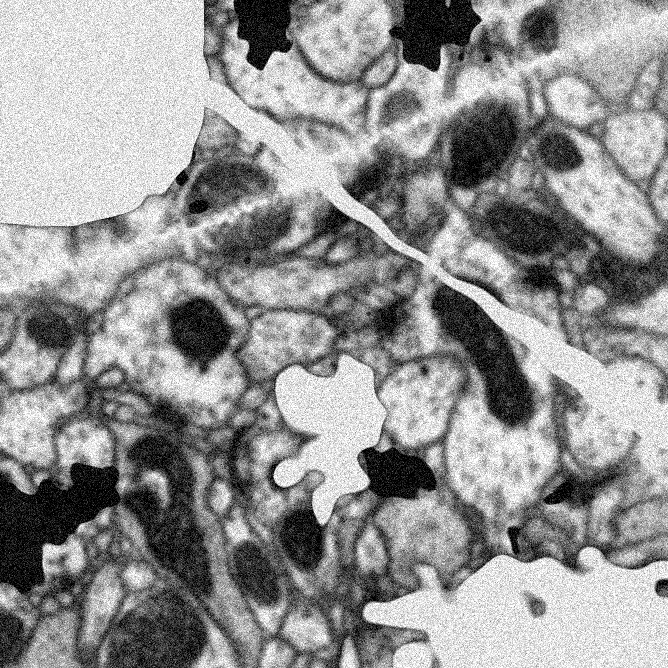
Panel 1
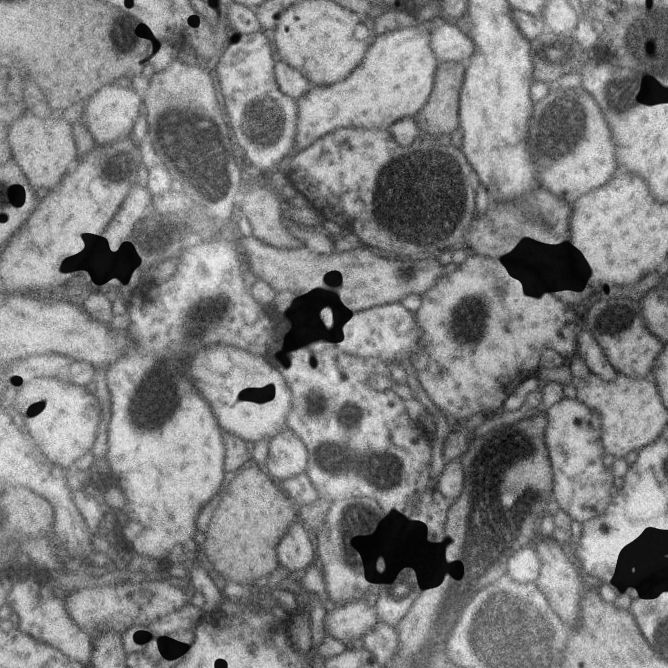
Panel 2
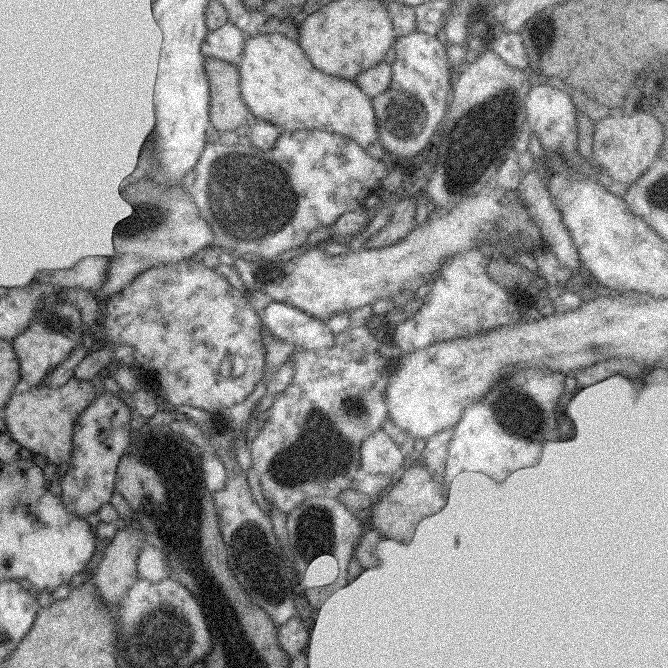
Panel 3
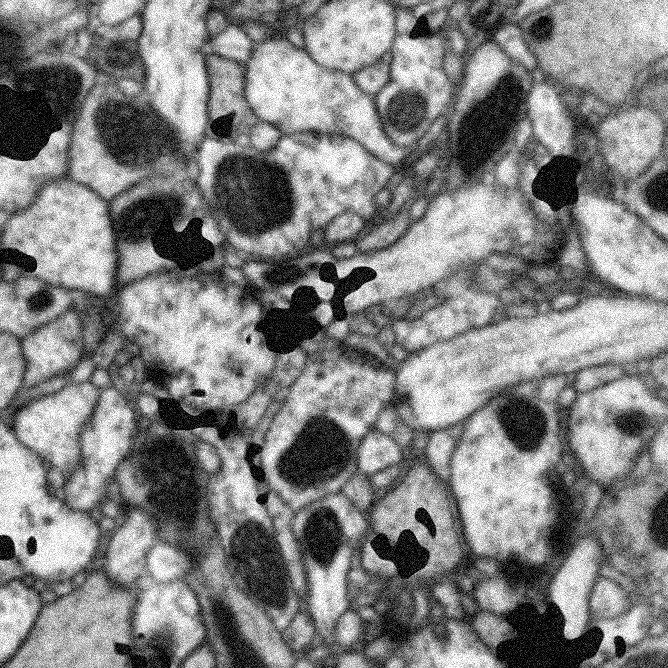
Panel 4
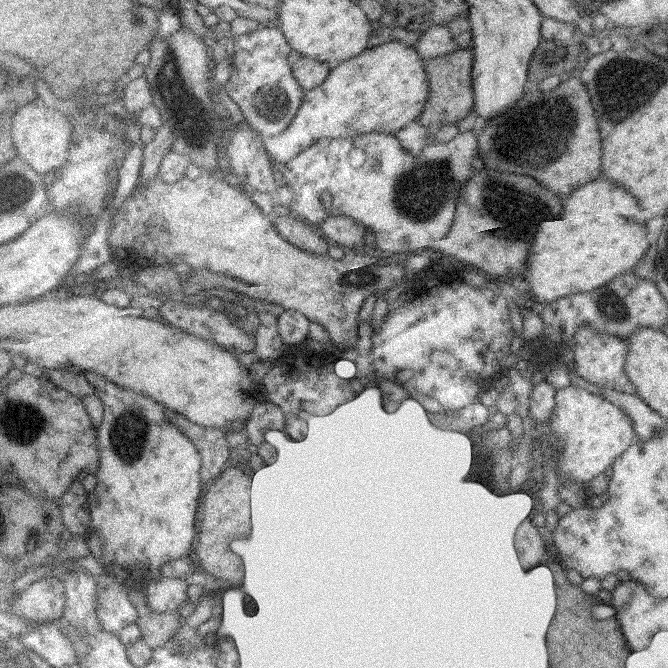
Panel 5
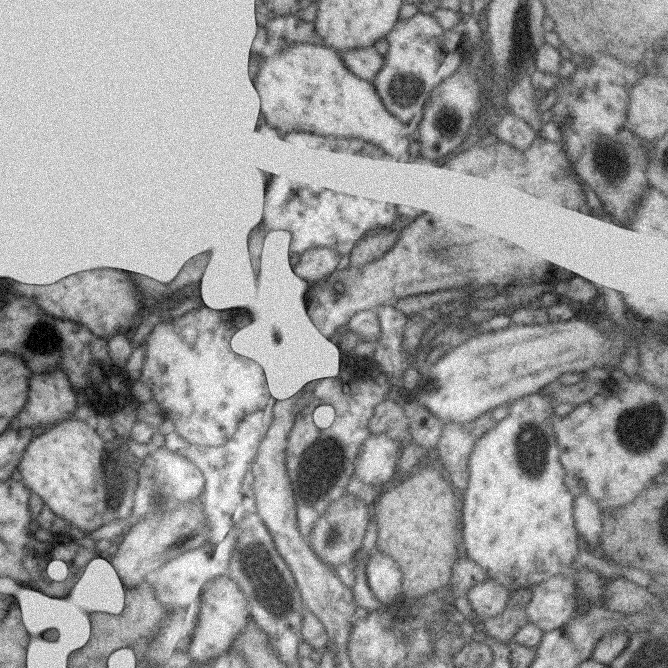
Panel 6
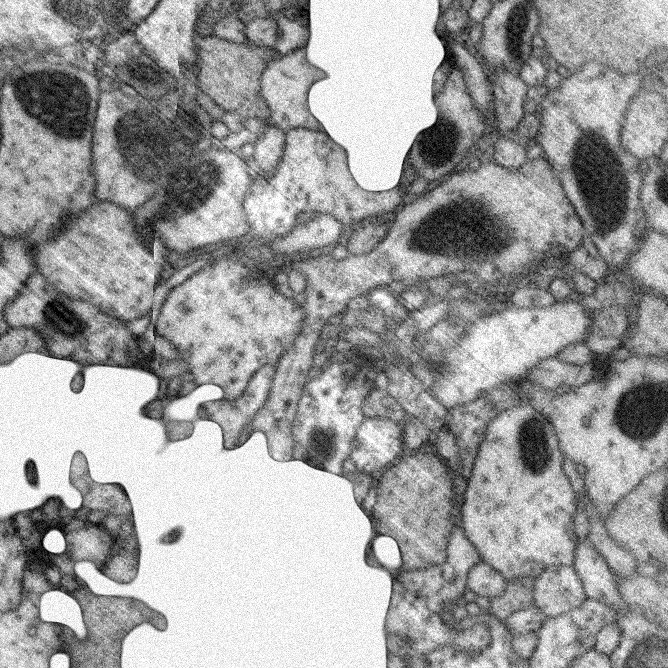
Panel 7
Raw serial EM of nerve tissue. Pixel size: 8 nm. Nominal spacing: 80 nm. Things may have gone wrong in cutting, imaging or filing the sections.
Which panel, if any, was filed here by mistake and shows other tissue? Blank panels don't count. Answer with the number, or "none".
none

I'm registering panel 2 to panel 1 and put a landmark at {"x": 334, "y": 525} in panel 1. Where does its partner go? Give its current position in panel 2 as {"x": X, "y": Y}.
{"x": 333, "y": 517}

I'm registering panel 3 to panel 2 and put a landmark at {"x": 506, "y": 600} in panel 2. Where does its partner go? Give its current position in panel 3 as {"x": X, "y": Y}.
{"x": 161, "y": 600}

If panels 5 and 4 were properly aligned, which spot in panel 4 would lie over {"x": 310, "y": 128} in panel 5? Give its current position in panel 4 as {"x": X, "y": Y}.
{"x": 368, "y": 130}

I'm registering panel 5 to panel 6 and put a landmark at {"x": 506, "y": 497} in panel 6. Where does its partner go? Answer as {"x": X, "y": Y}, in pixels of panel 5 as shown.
{"x": 152, "y": 494}

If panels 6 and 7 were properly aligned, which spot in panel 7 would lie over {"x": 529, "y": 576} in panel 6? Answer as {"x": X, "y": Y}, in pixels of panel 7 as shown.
{"x": 527, "y": 560}

